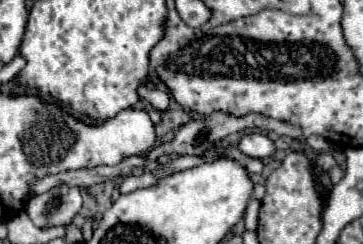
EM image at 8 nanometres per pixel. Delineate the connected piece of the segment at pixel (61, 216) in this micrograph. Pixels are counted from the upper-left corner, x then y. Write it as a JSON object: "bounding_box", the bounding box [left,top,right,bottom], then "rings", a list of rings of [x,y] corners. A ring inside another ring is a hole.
{"bounding_box":[26,187,82,227],"rings":[[[56,187],[48,193],[36,195],[26,201],[26,213],[36,227],[68,225],[80,211],[82,197],[78,187]]]}

